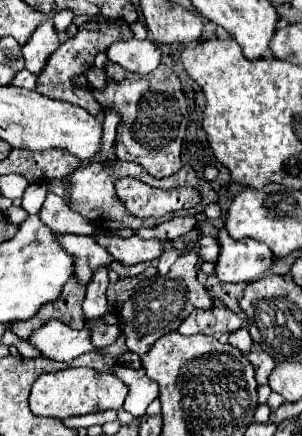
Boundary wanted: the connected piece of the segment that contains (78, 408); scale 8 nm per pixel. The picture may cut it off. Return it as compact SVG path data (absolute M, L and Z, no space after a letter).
M77 367L77 369L63 369L57 373L45 373L39 375L37 381L31 387L29 395L29 407L39 417L53 417L53 419L67 419L107 409L121 409L123 401L127 397L129 389L127 385L111 375L111 373L99 373L89 367Z

